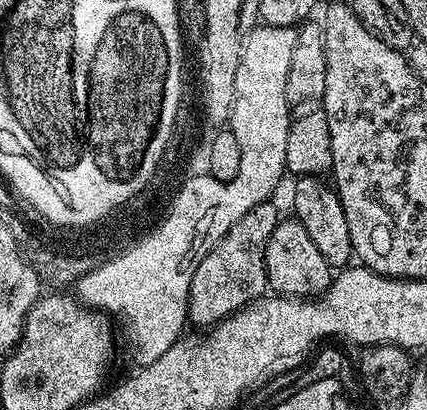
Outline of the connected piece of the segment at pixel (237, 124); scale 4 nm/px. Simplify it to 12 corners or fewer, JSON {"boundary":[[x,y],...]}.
{"boundary":[[255,25],[228,130],[240,173],[179,189],[76,285],[138,367],[188,327],[192,277],[287,174],[295,28]]}

